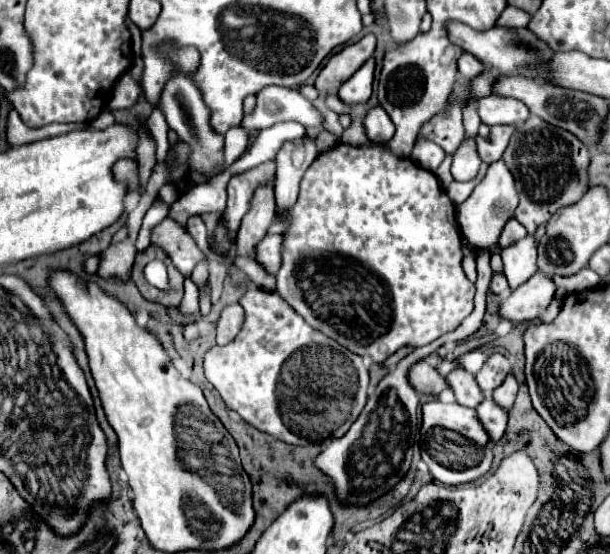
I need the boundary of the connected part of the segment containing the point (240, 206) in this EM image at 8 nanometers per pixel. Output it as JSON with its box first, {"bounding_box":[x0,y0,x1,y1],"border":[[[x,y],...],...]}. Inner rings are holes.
{"bounding_box":[223,162,275,236],"border":[[[265,162],[257,168],[251,168],[243,174],[237,174],[227,184],[227,208],[223,212],[225,228],[231,232],[231,236],[237,232],[241,218],[249,210],[249,202],[253,198],[253,190],[259,184],[265,184],[267,180],[275,178],[275,162]]]}

